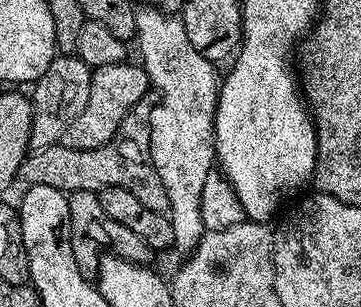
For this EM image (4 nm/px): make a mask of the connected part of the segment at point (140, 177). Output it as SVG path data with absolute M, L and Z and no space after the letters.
M148 92L132 106L115 137L102 144L91 144L86 148L75 144L56 144L49 148L31 150L21 164L19 178L25 180L27 186L45 184L45 188L57 188L64 192L98 192L105 188L125 188L133 192L133 196L137 196L137 200L141 200L145 208L167 214L169 196L151 159L151 107L156 101L156 95Z

